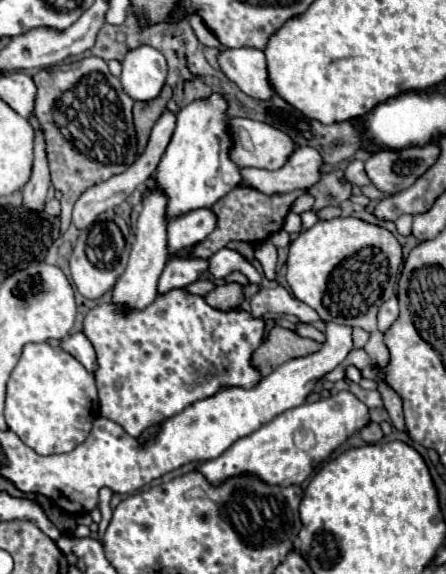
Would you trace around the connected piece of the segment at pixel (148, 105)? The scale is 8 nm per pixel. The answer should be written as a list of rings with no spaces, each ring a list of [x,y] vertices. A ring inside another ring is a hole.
[[[166,84],[162,88],[160,96],[156,96],[154,100],[150,100],[150,102],[134,102],[134,124],[136,124],[136,134],[138,134],[138,152],[142,152],[146,148],[150,130],[152,130],[154,122],[166,110],[166,104],[168,104],[170,98],[172,98],[172,88]]]

